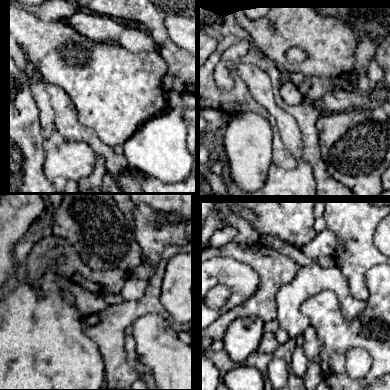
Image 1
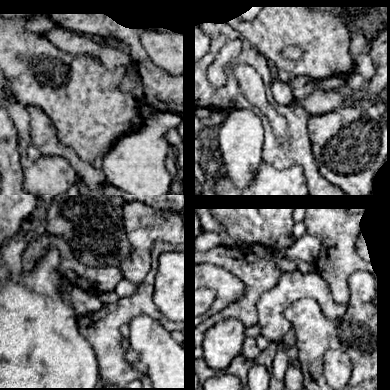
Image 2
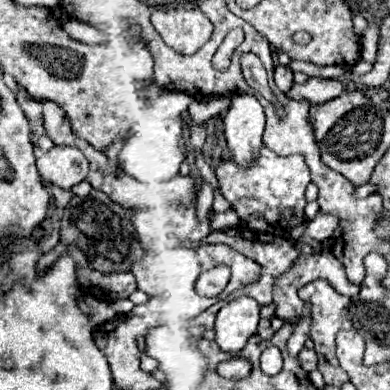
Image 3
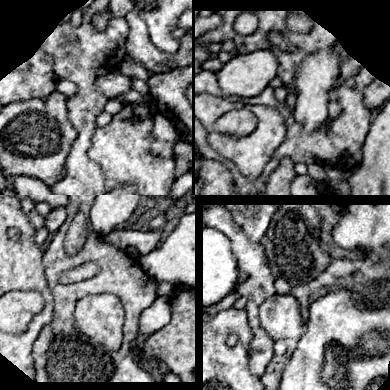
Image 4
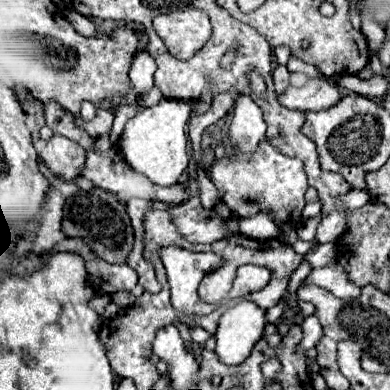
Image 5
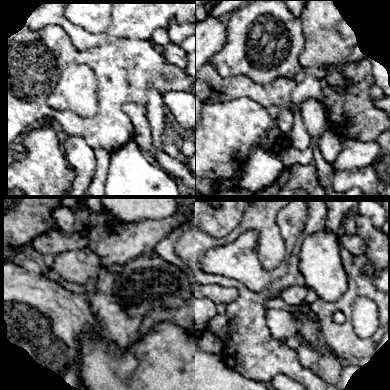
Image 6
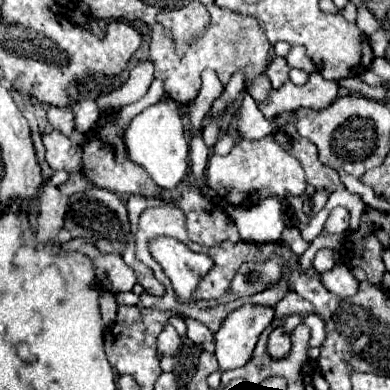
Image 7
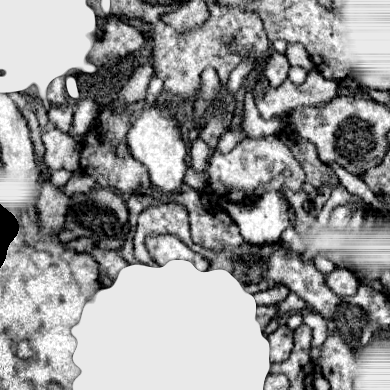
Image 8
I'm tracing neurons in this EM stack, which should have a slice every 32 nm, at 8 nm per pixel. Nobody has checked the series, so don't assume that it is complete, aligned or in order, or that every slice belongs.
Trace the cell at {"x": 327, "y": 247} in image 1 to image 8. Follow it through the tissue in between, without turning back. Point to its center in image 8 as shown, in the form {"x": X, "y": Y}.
{"x": 340, "y": 219}

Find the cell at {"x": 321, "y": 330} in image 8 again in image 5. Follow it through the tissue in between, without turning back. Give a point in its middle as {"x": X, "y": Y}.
{"x": 312, "y": 328}

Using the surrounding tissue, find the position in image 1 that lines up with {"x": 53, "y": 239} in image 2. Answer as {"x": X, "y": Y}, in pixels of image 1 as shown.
{"x": 60, "y": 241}

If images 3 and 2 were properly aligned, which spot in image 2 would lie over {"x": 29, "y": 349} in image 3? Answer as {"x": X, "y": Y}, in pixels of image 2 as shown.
{"x": 16, "y": 340}

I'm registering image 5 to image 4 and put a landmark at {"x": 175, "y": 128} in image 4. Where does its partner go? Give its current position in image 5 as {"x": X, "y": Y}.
{"x": 250, "y": 236}

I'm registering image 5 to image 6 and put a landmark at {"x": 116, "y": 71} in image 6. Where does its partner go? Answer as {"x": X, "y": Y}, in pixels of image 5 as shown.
{"x": 226, "y": 44}

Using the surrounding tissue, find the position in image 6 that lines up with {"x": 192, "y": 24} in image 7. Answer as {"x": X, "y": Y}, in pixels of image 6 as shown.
{"x": 78, "y": 82}

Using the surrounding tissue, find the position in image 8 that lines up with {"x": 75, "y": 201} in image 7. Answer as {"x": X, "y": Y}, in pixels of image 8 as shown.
{"x": 75, "y": 201}

